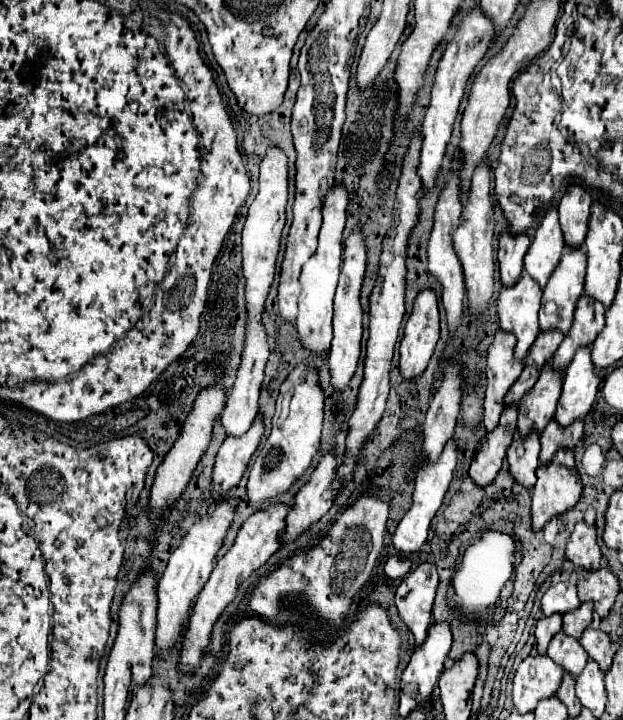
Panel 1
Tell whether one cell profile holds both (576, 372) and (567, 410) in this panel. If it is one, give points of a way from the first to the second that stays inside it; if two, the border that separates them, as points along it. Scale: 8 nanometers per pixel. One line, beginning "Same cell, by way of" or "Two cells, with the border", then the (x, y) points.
Same cell, by way of (579, 391)

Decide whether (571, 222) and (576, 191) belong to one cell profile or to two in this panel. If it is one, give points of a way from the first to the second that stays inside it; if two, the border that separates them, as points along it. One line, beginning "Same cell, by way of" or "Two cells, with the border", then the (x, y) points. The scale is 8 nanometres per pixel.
Same cell, by way of (573, 207)

